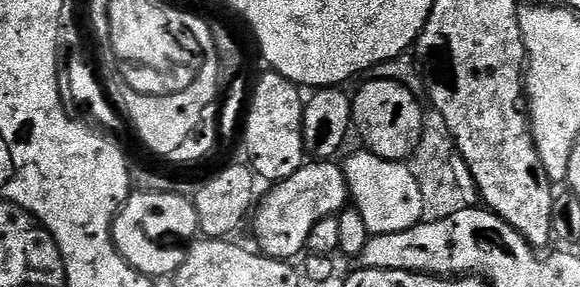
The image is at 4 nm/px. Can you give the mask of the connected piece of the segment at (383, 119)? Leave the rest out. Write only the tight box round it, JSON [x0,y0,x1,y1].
[352,79,424,160]

